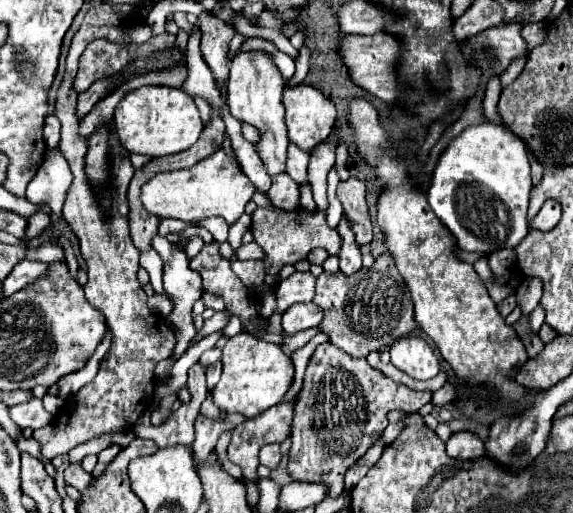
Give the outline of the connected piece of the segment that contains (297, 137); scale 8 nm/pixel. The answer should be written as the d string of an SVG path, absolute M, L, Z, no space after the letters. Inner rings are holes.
M306 84L286 88L282 104L286 108L290 142L304 152L310 152L316 144L328 140L336 118L336 108L320 90Z

